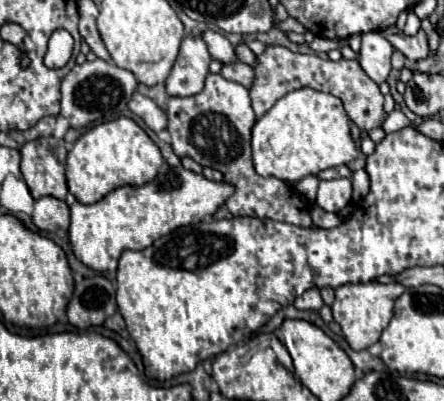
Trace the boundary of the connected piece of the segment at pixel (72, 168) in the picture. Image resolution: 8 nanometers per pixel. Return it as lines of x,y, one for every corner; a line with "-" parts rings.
119,117
101,123
81,135
67,155
67,185
69,193
79,203
95,203
121,185
145,185
157,177
163,157
149,135
129,117

